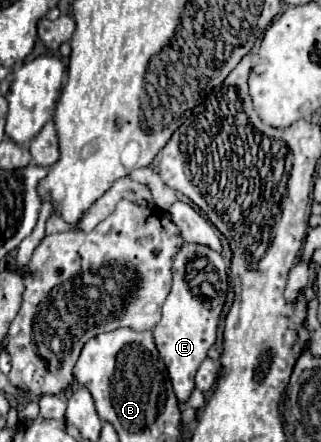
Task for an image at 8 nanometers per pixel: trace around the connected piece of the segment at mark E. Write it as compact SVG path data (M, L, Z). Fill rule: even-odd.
M184 242L172 258L172 290L162 306L162 318L154 326L154 344L172 380L178 400L188 400L194 390L194 374L206 358L208 348L216 342L216 328L226 302L228 276L222 256L202 244Z

